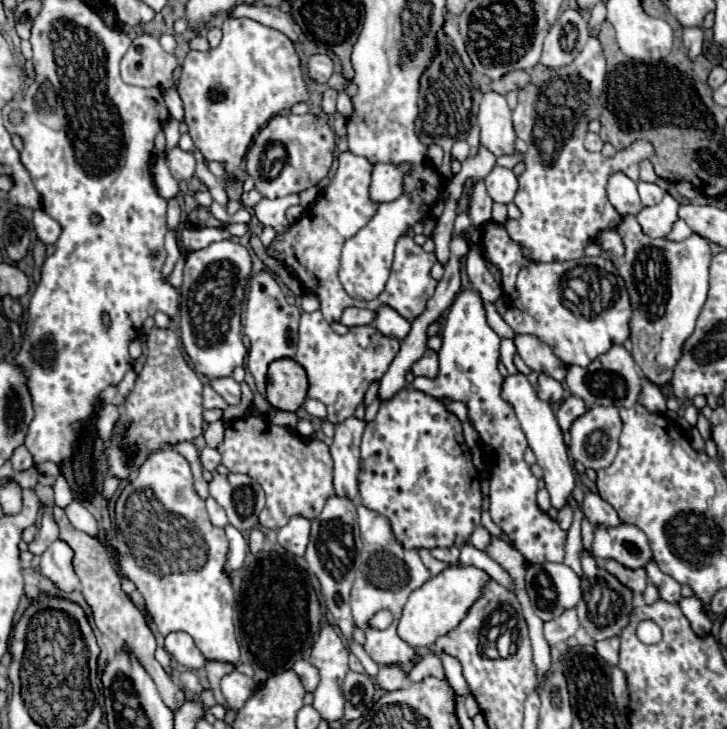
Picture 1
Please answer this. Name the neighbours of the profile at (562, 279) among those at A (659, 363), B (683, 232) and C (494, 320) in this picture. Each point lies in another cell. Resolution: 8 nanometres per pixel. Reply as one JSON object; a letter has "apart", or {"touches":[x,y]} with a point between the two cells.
{"A":{"touches":[628,295]},"B":"apart","C":{"touches":[508,324]}}

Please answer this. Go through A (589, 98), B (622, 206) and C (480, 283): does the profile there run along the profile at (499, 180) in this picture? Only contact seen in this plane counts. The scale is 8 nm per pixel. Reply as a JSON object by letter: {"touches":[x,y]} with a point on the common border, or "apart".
{"A":{"touches":[517,189]},"B":"apart","C":"apart"}

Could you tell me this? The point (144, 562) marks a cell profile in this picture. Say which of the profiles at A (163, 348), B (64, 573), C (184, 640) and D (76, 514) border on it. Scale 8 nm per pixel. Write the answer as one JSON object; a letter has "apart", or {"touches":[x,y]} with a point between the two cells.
{"A":{"touches":[147,457]},"B":"apart","C":{"touches":[193,640]},"D":"apart"}

